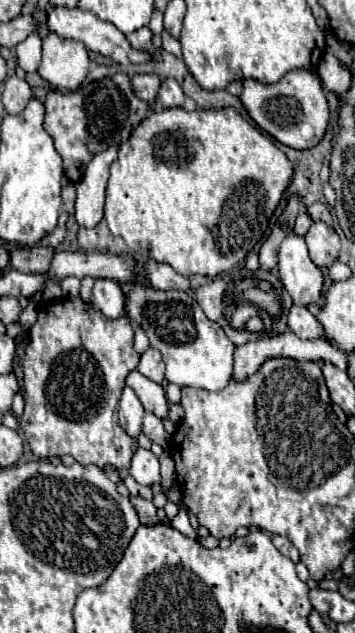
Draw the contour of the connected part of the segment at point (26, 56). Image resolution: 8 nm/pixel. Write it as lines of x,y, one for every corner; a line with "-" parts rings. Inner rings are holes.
36,30
30,32
30,36
16,46
20,68
24,68
26,72
36,72
38,70
40,56
42,56
40,46
42,46
42,38
40,38
40,34

